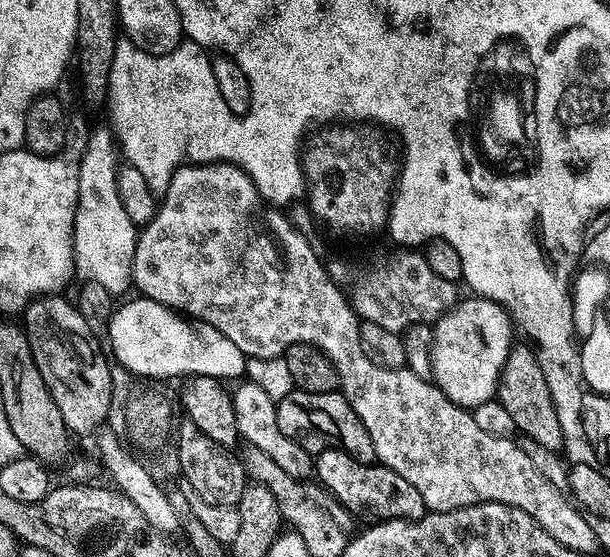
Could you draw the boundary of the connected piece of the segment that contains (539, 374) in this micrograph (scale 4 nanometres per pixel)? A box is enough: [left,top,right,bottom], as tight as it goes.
[498,344,564,451]

